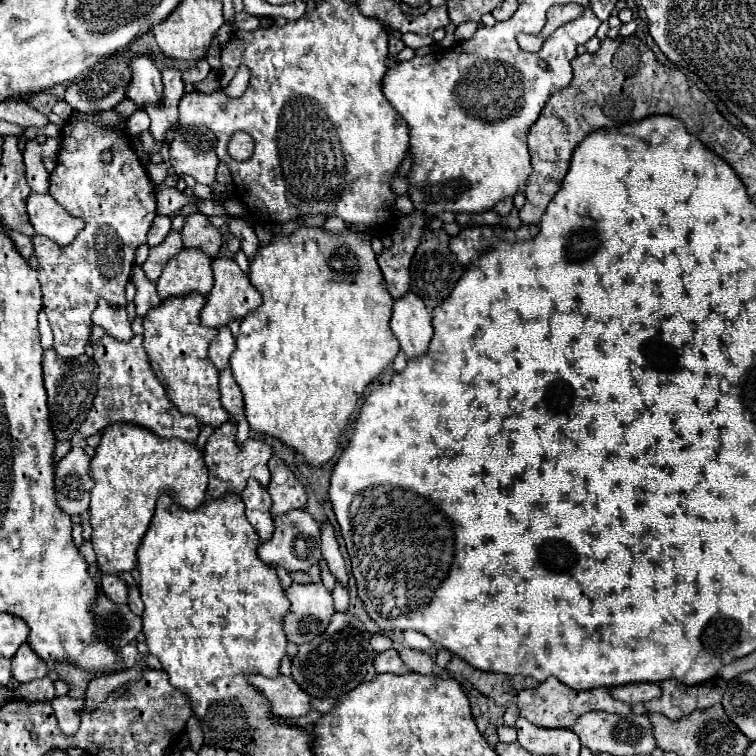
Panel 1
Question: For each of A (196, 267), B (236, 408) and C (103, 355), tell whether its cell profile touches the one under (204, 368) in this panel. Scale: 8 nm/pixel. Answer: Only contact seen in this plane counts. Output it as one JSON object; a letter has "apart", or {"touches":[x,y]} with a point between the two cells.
{"A":{"touches":[185,294]},"B":{"touches":[220,397]},"C":{"touches":[164,387]}}

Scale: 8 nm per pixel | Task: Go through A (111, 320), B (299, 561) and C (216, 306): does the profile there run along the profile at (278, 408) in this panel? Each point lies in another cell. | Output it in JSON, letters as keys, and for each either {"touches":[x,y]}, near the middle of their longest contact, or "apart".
{"A":"apart","B":"apart","C":{"touches":[258,292]}}

